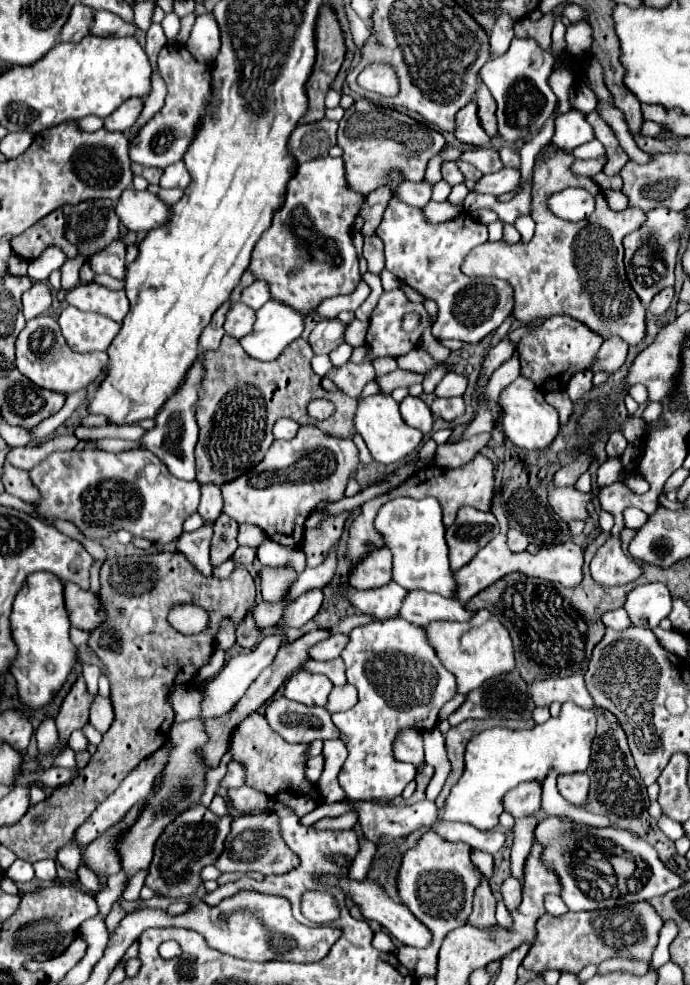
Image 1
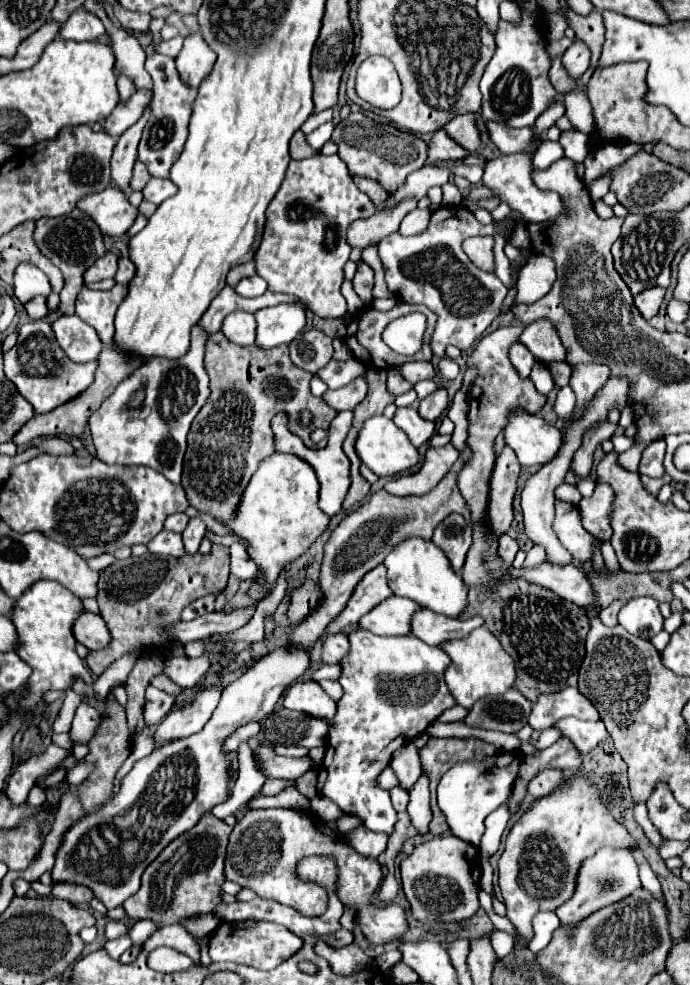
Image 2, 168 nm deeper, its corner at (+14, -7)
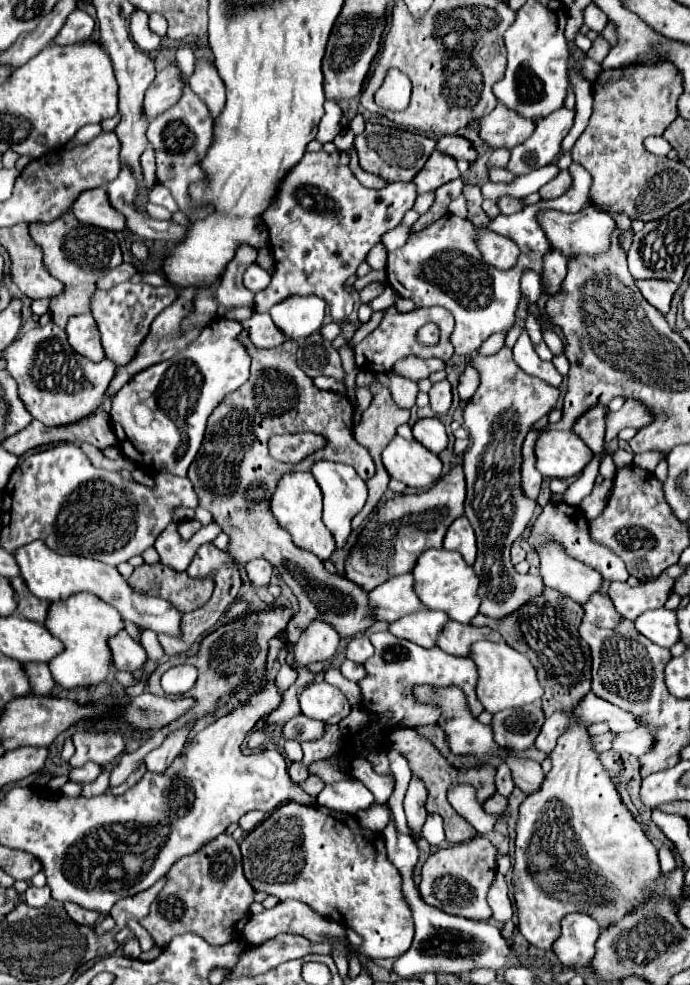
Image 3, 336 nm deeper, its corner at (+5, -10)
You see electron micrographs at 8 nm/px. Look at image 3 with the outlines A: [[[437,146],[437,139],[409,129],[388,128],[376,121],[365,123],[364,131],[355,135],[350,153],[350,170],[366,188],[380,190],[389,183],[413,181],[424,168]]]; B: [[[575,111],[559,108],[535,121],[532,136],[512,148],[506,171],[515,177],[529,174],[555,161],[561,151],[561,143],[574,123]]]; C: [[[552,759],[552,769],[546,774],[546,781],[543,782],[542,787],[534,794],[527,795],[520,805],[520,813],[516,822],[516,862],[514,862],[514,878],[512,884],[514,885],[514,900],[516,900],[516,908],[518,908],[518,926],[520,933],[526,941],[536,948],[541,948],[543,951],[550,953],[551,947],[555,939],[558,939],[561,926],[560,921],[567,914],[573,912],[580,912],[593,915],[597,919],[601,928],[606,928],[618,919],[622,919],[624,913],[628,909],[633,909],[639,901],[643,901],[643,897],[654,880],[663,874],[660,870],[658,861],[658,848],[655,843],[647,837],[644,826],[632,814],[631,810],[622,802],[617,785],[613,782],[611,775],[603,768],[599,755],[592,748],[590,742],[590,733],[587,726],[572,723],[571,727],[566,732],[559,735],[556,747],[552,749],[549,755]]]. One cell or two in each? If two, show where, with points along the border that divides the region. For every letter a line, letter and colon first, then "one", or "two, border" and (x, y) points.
A: two, border (353, 147), (358, 164), (363, 169), (376, 173), (389, 182)
B: one
C: one

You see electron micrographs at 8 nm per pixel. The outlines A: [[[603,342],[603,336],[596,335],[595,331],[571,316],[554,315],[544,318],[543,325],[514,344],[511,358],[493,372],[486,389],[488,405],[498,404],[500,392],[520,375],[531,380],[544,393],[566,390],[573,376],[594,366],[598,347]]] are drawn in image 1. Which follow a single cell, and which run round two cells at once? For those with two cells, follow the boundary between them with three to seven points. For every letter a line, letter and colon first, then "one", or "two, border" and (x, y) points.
A: two, border (517, 344), (516, 350), (519, 354), (520, 374)

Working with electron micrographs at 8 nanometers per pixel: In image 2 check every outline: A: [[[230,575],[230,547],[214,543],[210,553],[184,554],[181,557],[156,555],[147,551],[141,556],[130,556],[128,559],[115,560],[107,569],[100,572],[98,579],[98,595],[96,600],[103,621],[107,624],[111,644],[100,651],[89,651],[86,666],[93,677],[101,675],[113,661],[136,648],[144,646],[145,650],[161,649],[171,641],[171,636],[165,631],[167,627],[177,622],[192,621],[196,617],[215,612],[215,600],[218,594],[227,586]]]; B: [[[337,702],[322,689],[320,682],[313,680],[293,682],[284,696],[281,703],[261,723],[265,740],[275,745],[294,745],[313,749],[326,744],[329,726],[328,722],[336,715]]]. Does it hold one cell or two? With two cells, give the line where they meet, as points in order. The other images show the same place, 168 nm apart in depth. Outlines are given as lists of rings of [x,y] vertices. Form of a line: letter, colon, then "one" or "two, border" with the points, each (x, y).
A: two, border (217, 594), (212, 592), (192, 600), (180, 613), (180, 620)
B: two, border (279, 704), (292, 710), (299, 710), (303, 713), (322, 718), (327, 722)

